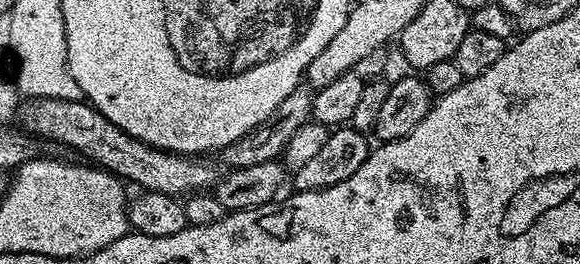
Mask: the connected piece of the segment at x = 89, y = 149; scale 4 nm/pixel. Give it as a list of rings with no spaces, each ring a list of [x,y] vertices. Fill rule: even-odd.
[[[36,98],[27,101],[27,106],[22,110],[21,125],[39,139],[51,138],[54,142],[63,142],[64,145],[71,146],[76,153],[86,157],[83,159],[87,163],[109,170],[127,183],[135,182],[136,185],[142,186],[138,188],[146,192],[189,196],[209,191],[218,183],[219,167],[206,162],[210,160],[203,160],[198,156],[172,154],[169,150],[158,150],[155,146],[144,144],[128,136],[128,132],[116,128],[112,120],[105,118],[89,102],[73,102],[72,98]]]

